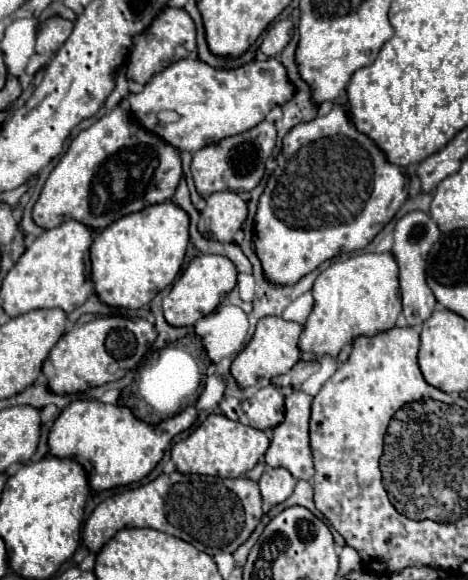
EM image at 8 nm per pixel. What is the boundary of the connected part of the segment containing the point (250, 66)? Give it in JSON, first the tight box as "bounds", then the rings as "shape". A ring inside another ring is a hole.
{"bounds":[131,59,293,153],"shape":[[[181,59],[161,73],[155,73],[141,93],[131,93],[131,119],[143,129],[155,133],[177,151],[195,153],[205,145],[211,145],[259,125],[265,115],[275,107],[289,101],[293,85],[287,81],[287,71],[277,59],[251,61],[245,67],[223,71],[205,65],[199,59]],[[169,109],[181,119],[175,123],[159,123],[155,113]]]}

